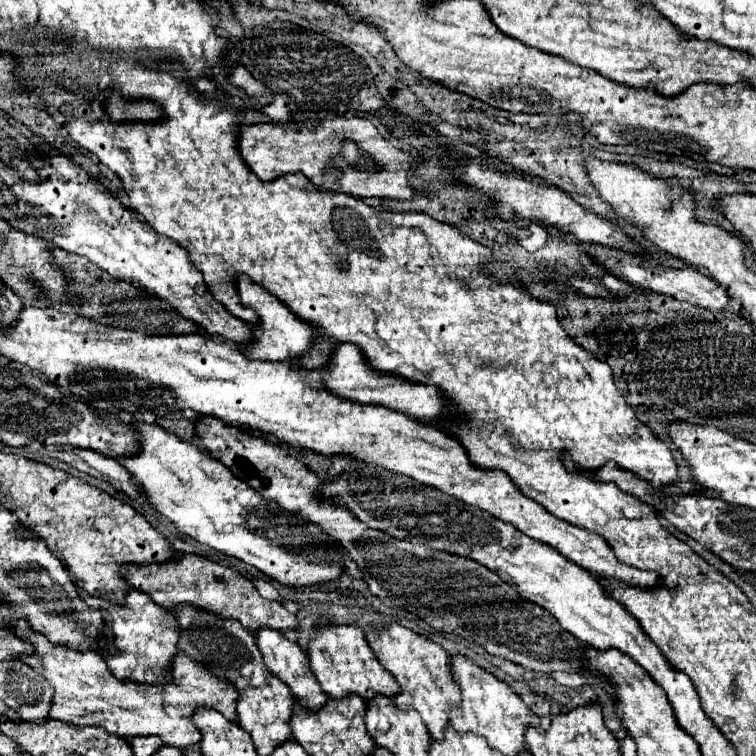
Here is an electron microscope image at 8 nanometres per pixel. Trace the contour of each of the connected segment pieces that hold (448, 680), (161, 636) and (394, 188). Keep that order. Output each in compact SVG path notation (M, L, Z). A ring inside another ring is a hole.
M391 625L389 629L383 629L379 633L369 631L367 641L373 653L377 653L381 665L397 679L401 687L401 693L393 697L393 703L399 709L415 709L425 721L433 739L441 741L443 731L449 725L449 709L461 703L461 689L453 679L449 653L441 645L401 625Z
M133 589L129 591L125 605L111 605L101 613L105 619L105 625L115 635L115 649L117 649L115 655L109 653L105 641L99 643L111 673L121 681L133 681L143 685L161 685L165 681L169 683L171 681L169 669L171 669L173 657L179 653L177 641L181 635L181 625L175 619L173 611L161 609L149 599L149 595Z
M297 113L297 121L285 123L285 125L241 125L237 133L237 145L241 151L241 157L245 165L261 179L261 181L275 181L277 177L285 173L303 173L313 185L317 185L323 191L337 191L347 193L353 197L383 197L383 199L419 199L429 197L427 193L417 193L409 187L409 183L403 183L407 169L413 163L413 157L405 151L393 149L387 145L387 139L379 135L375 125L365 117L337 117L335 113L321 113L319 123L313 121L313 113ZM349 139L359 145L359 149L373 159L373 165L377 165L377 171L361 171L353 165L347 165L347 161L339 155L341 143Z

